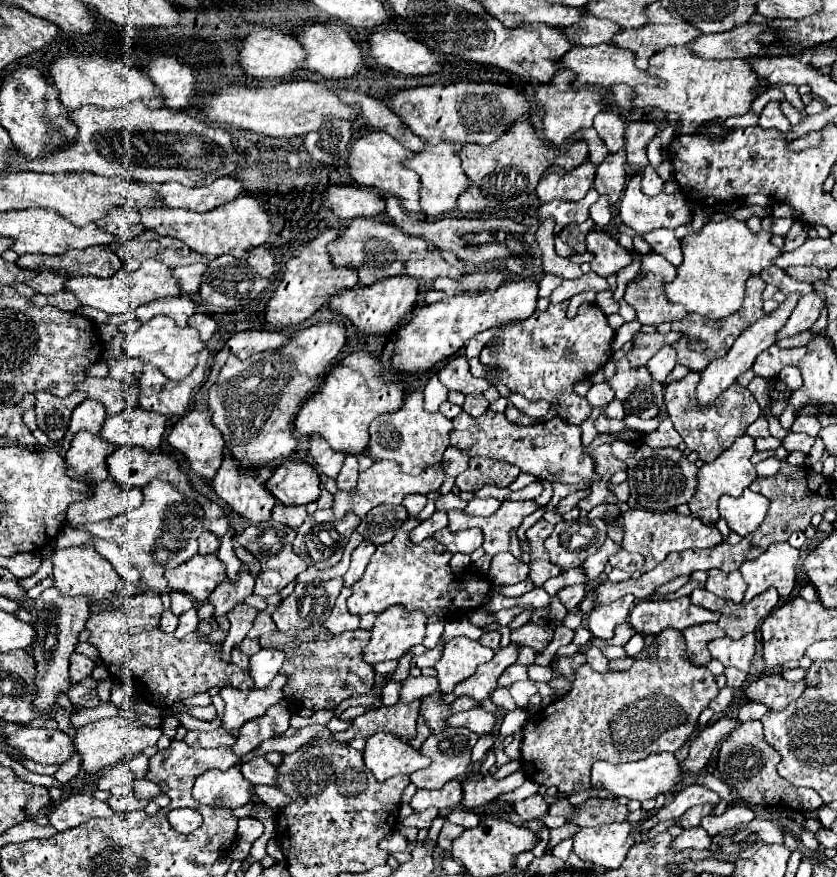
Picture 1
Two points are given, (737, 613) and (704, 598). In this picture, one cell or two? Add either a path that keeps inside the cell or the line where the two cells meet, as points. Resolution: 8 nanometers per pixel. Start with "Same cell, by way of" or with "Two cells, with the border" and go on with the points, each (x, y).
Same cell, by way of (720, 607)

